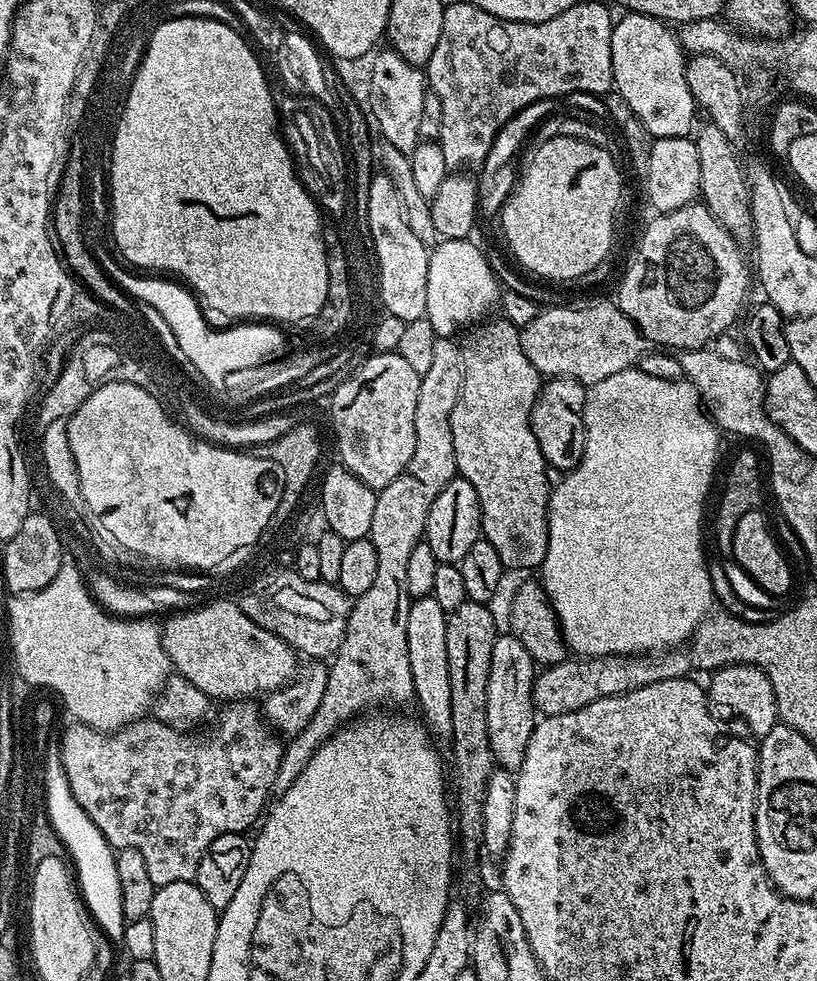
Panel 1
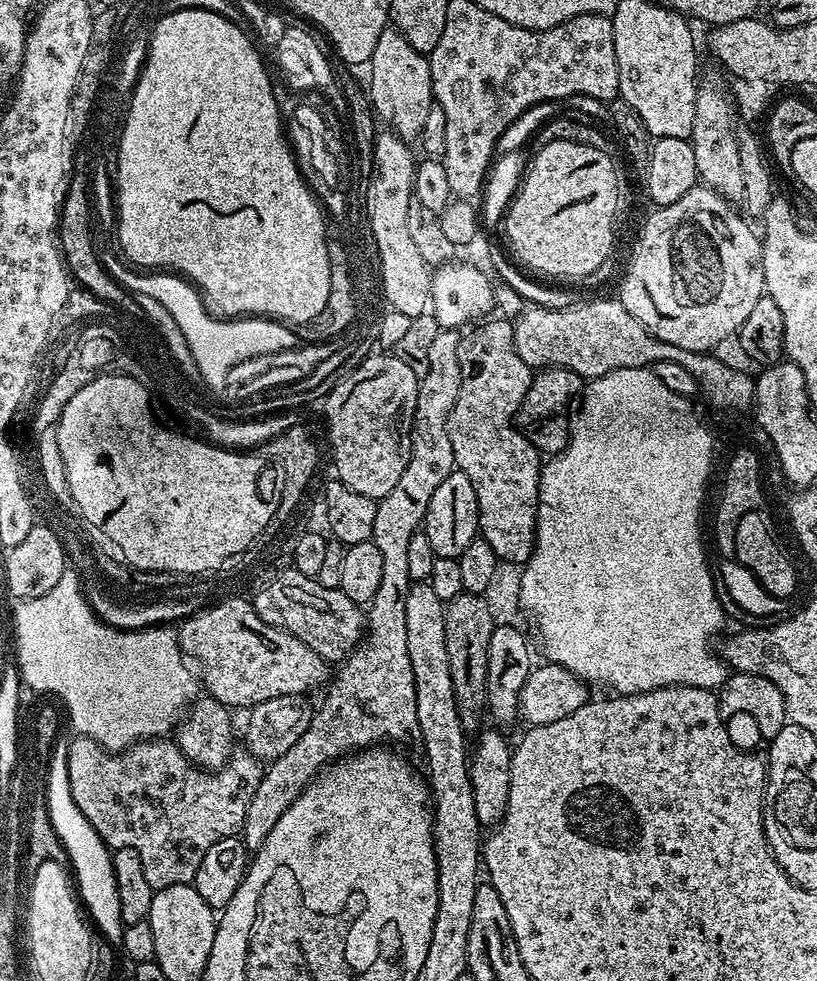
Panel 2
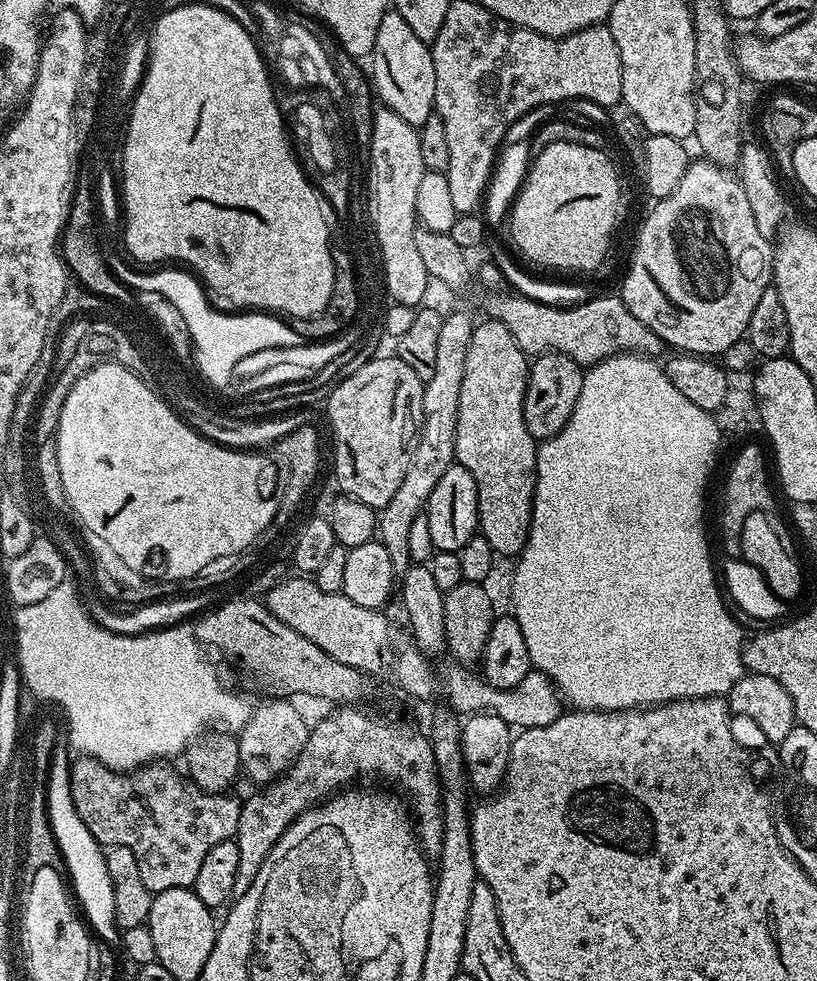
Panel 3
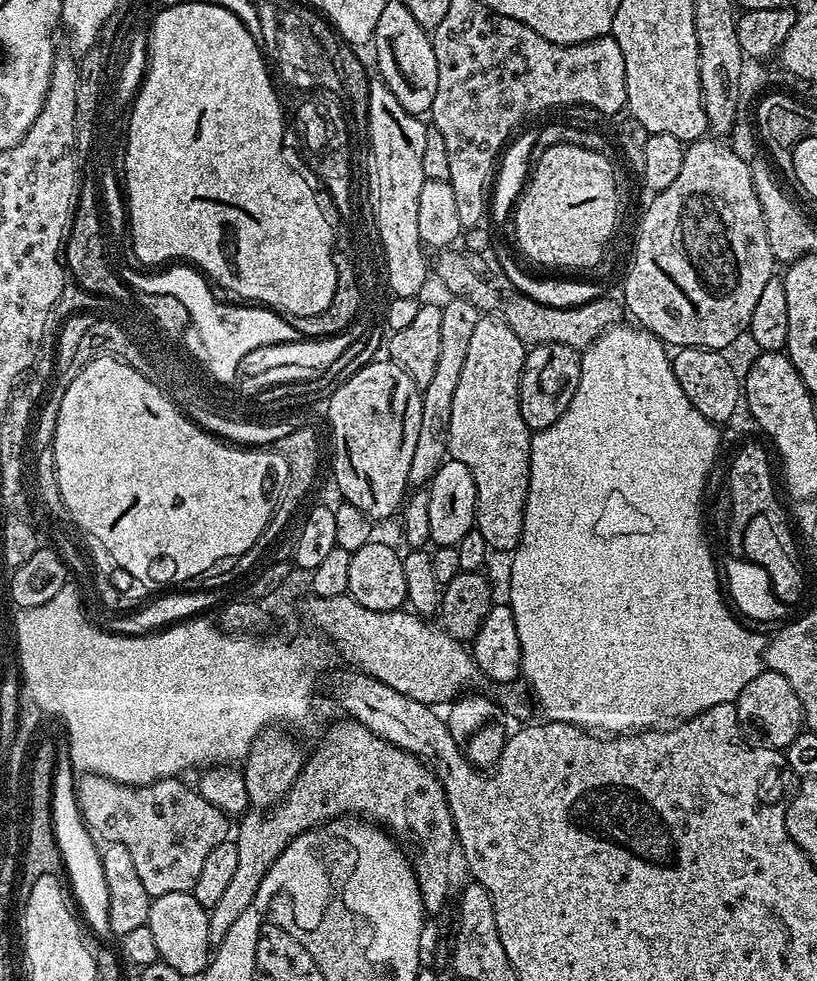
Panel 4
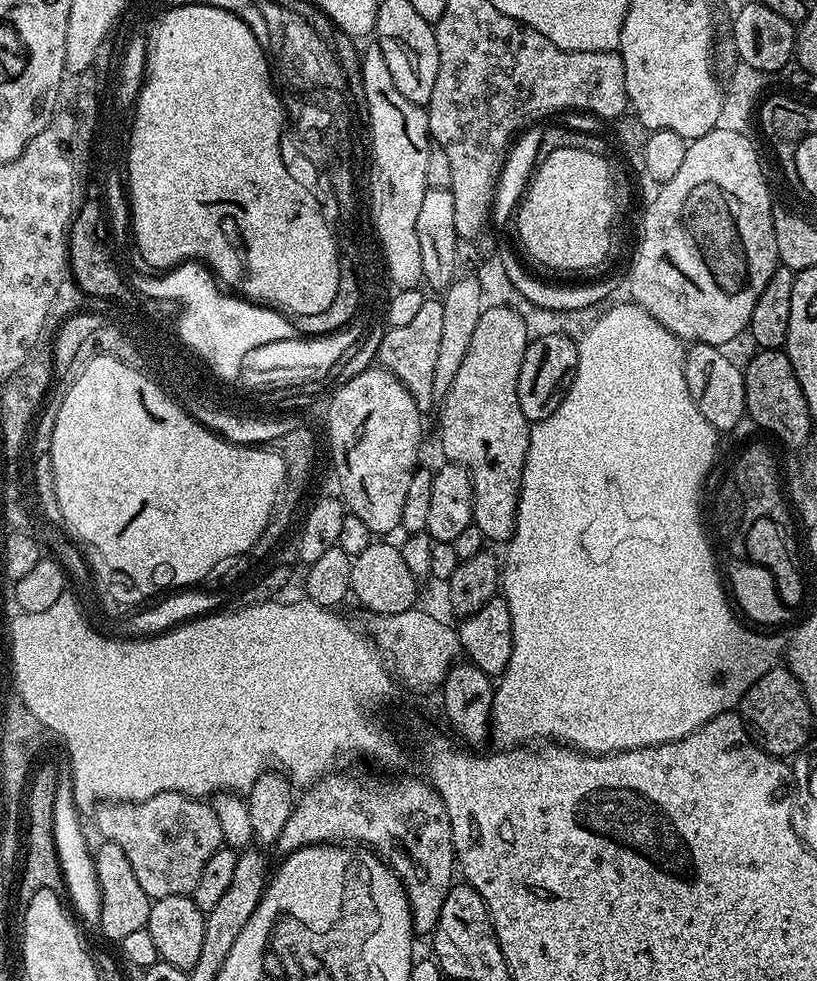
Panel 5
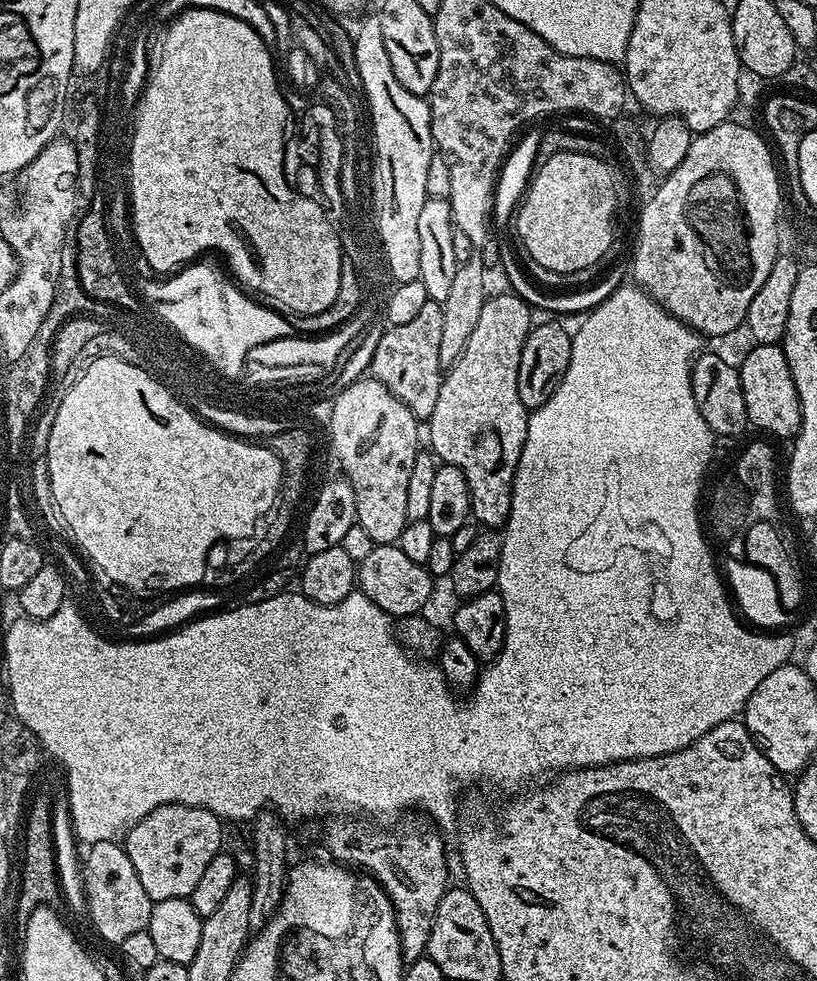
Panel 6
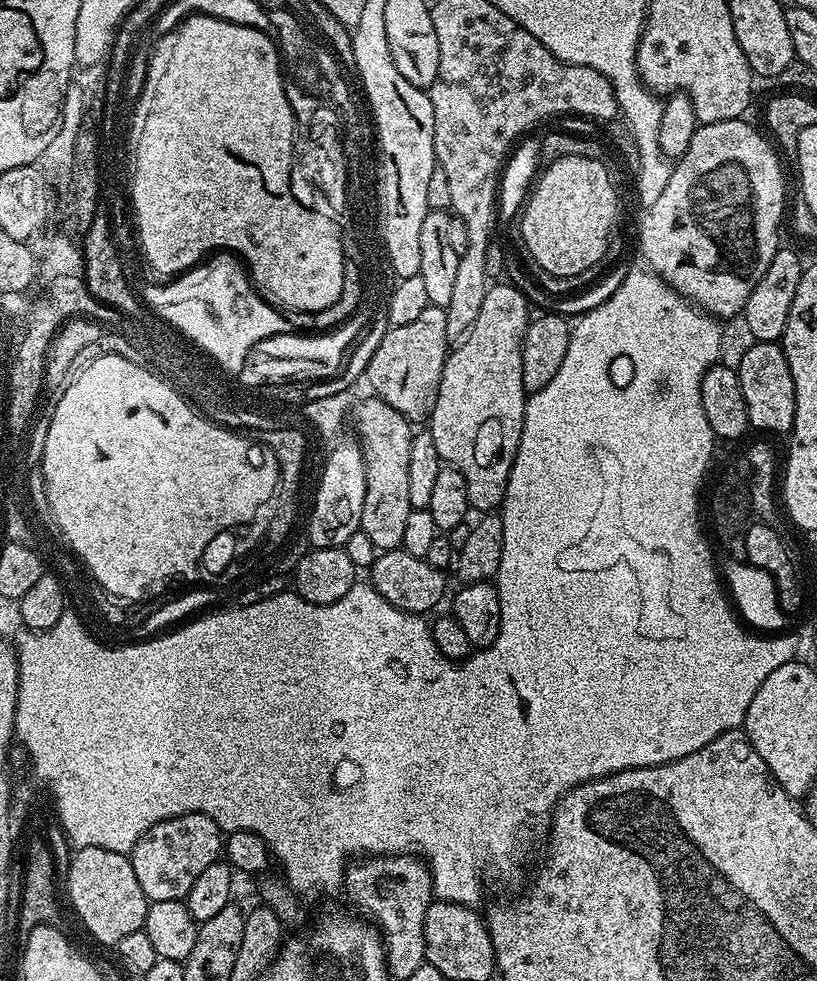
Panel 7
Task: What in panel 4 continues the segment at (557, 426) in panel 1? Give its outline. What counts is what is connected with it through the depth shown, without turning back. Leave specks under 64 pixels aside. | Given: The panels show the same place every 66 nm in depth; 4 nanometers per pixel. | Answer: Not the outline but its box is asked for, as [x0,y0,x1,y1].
[520,342,580,433]

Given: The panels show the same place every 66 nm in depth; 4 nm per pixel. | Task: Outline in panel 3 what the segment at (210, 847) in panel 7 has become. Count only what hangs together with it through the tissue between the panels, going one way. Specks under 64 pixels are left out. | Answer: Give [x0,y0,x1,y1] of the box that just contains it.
[70,755,240,894]

